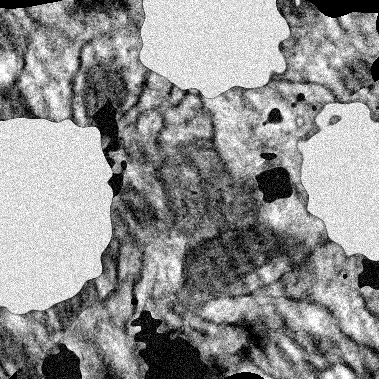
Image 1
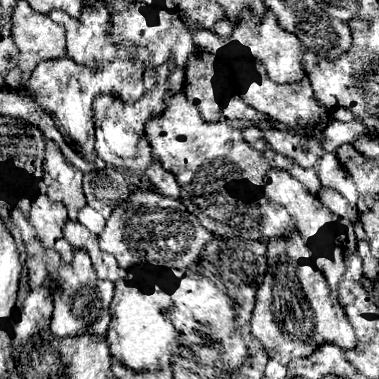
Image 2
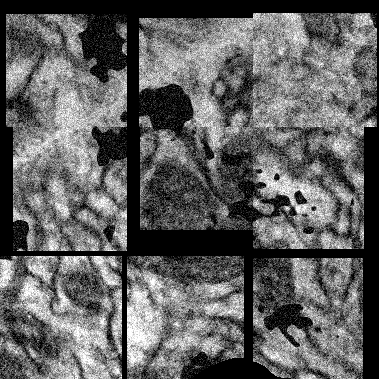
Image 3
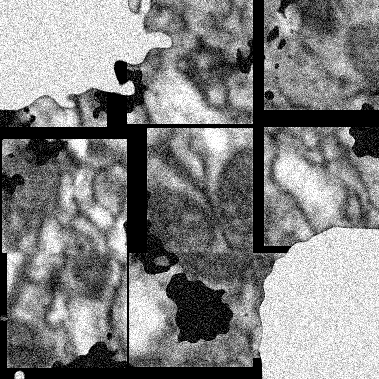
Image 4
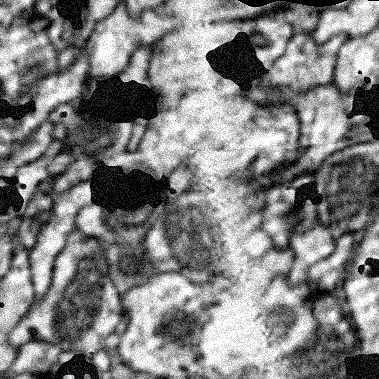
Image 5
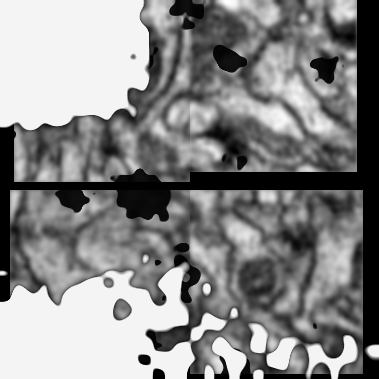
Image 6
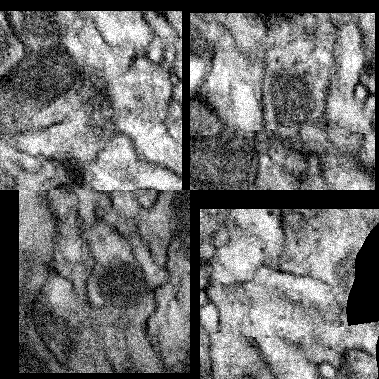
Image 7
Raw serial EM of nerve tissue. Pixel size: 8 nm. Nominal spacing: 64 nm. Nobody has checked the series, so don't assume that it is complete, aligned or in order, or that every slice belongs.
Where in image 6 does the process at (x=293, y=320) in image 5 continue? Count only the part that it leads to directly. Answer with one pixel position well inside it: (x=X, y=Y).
(x=256, y=277)

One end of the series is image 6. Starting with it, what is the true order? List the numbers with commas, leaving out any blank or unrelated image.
6, 1, 7, 3, 4, 2, 5

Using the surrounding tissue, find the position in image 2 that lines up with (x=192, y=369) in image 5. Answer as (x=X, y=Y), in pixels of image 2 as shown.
(x=180, y=362)

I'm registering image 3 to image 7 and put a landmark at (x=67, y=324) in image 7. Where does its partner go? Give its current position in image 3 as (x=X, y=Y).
(x=36, y=320)

